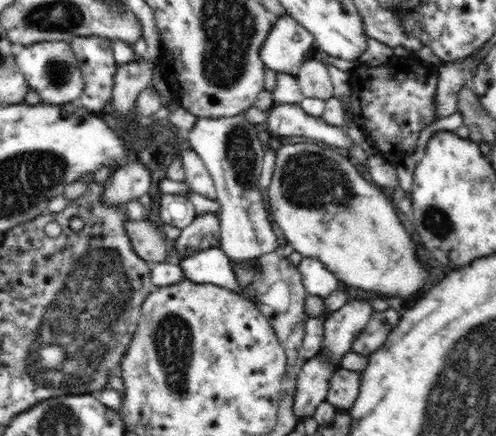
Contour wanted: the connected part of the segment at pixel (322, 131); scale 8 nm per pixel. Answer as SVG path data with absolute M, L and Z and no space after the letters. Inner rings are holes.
M274 104L262 126L280 138L306 136L326 146L352 148L352 139L345 129L324 123L322 117L308 115L300 104Z

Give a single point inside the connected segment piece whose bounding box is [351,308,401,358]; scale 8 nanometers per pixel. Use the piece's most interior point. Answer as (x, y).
(374, 335)

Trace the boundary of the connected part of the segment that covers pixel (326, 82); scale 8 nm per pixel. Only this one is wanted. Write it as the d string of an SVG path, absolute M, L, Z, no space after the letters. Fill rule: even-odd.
M318 59L304 60L296 77L298 88L304 98L327 101L333 96L333 87L328 75L327 62Z

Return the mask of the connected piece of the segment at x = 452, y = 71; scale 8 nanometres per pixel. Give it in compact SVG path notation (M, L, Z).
M475 54L460 62L437 64L436 73L438 77L437 91L435 94L435 116L446 118L457 112L458 91L471 82L471 78L480 64L480 59Z

